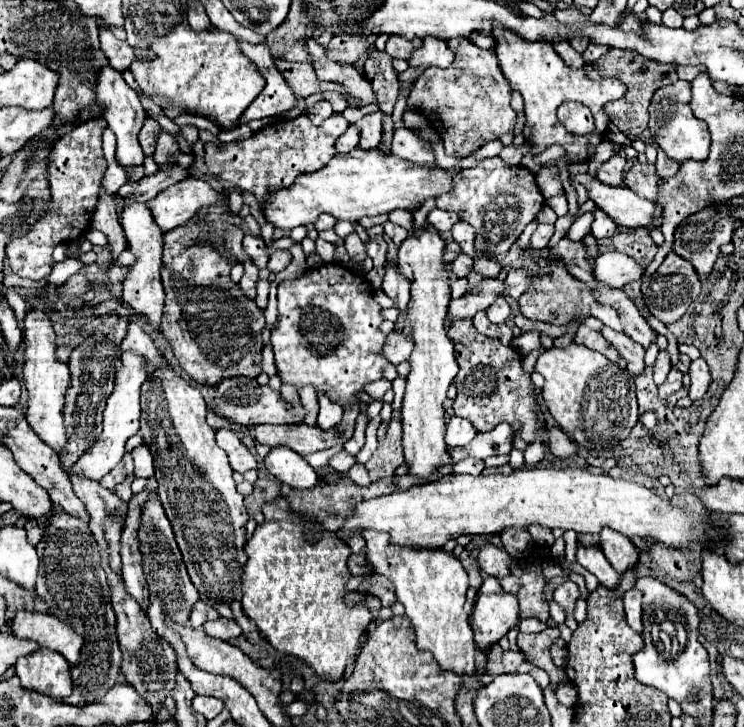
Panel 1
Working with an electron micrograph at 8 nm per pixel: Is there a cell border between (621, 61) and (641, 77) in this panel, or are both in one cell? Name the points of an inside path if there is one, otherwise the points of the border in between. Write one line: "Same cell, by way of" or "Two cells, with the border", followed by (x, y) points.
Same cell, by way of (631, 79)

